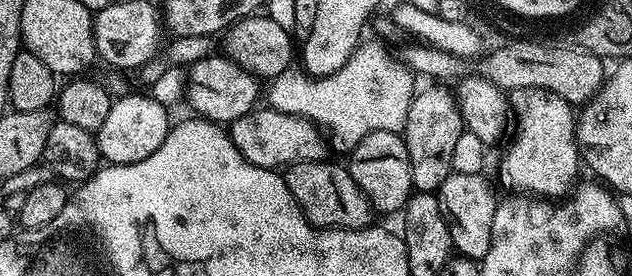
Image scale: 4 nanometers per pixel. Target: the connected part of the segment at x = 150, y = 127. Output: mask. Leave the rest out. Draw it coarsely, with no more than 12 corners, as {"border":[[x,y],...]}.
{"border":[[116,97],[94,131],[100,159],[143,162],[172,125],[157,99]]}

